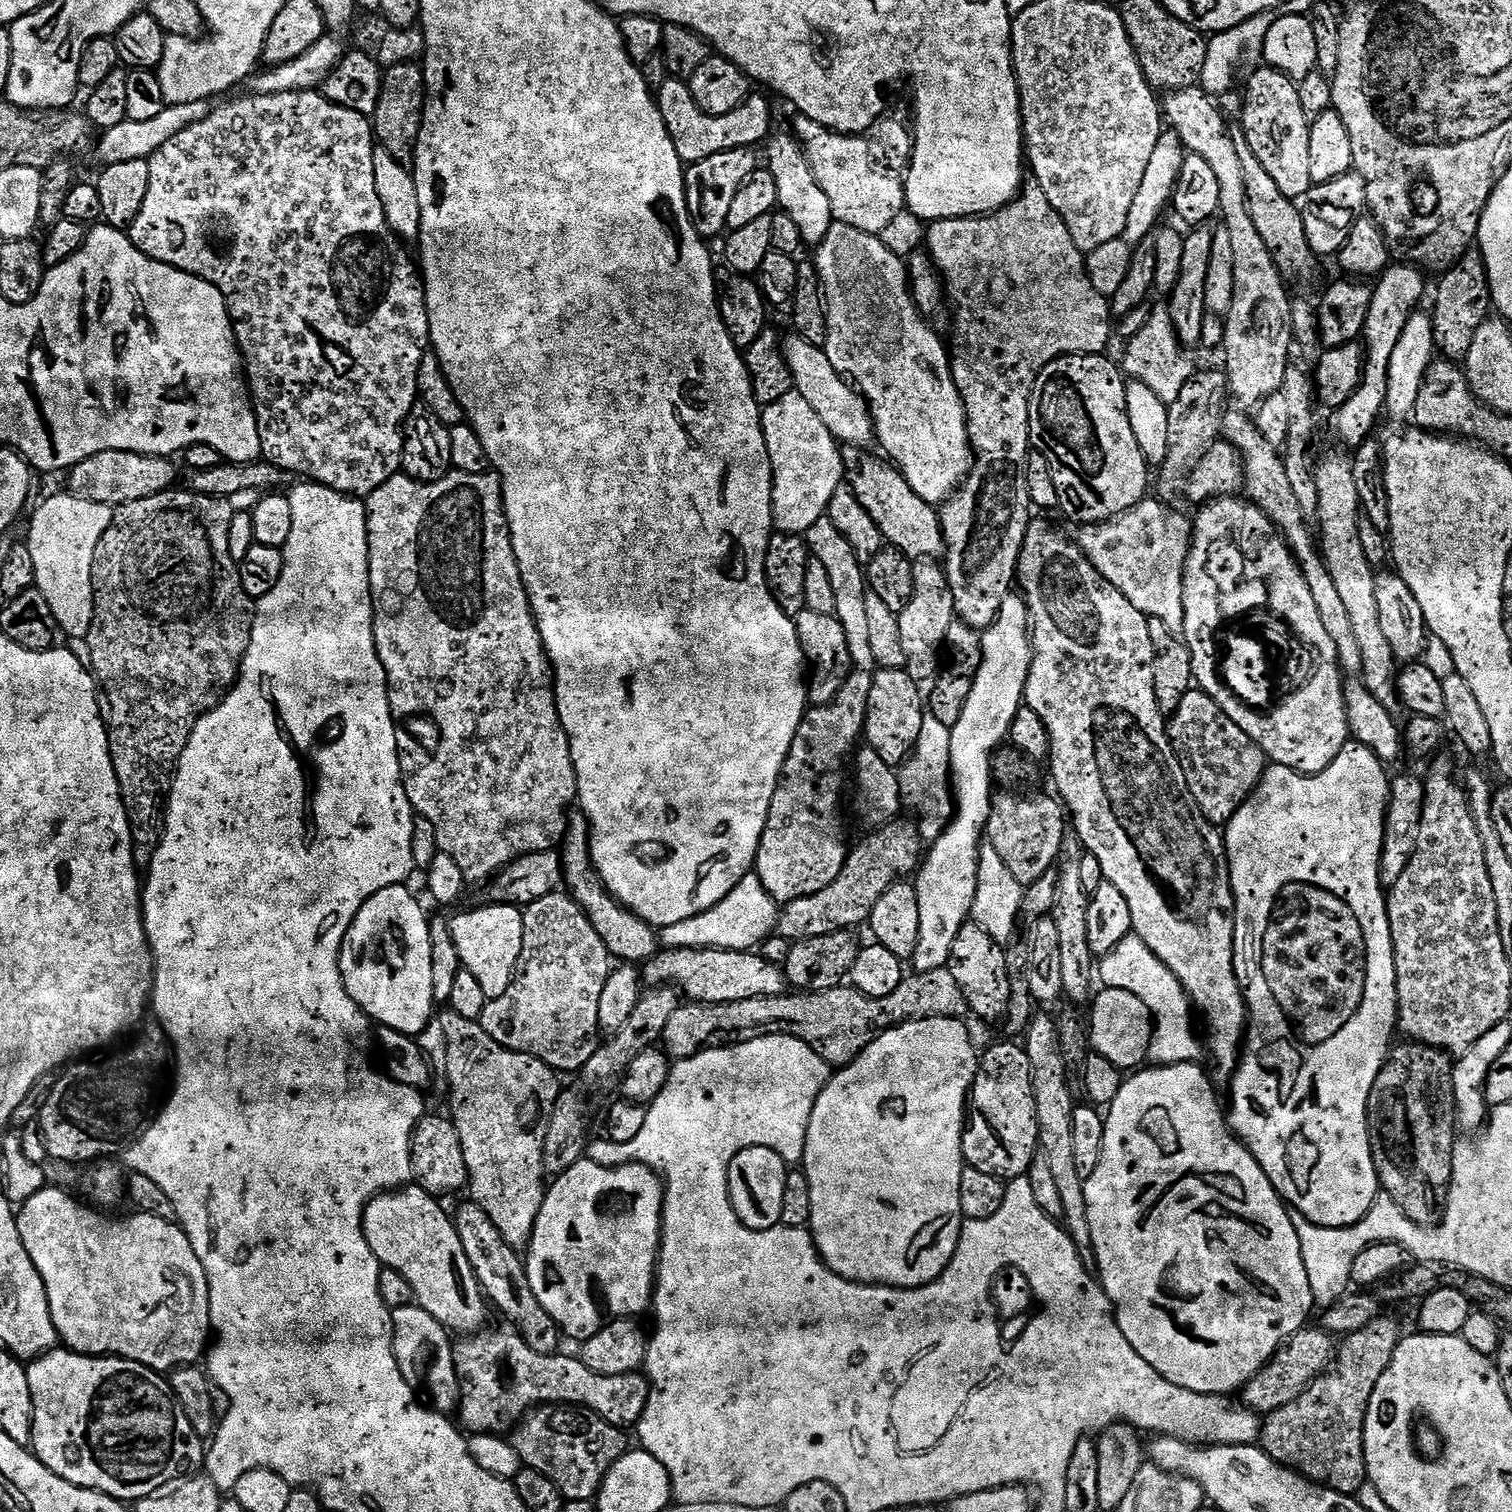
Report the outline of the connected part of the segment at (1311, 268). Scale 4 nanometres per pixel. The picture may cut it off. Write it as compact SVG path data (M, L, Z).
M1232 128L1234 147L1238 149L1238 158L1242 162L1242 174L1246 178L1246 198L1250 216L1254 218L1254 226L1258 226L1258 232L1262 234L1262 240L1270 250L1272 257L1281 270L1293 272L1306 280L1314 275L1320 268L1321 257L1310 246L1306 238L1306 226L1304 225L1304 213L1301 205L1295 200L1286 198L1274 178L1270 178L1269 172L1262 167L1261 160L1250 150L1250 142L1246 142L1246 134L1243 128Z

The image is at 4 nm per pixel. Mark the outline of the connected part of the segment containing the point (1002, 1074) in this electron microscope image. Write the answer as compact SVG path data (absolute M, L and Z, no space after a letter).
M1019 1043L992 1044L979 1057L976 1076L972 1080L970 1115L967 1117L962 1138L964 1163L974 1170L982 1170L982 1174L990 1174L999 1180L1011 1182L1020 1176L1027 1176L1029 1166L1038 1155L1039 1146L1040 1131L1030 1074L1030 1058Z

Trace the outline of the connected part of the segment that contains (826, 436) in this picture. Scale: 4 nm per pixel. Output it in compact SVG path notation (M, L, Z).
M794 390L778 398L778 402L763 405L760 417L766 438L766 450L772 463L772 523L775 531L806 534L810 526L814 526L814 522L818 522L818 518L827 513L830 498L834 498L834 490L838 490L845 483L841 445L830 434L830 430L826 430L826 425L810 407L810 402L806 402L806 398L802 398L802 394Z

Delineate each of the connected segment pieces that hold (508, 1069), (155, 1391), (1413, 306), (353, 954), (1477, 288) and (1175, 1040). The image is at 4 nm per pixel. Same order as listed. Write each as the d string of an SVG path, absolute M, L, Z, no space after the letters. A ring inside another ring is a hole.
M451 1010L444 1011L439 1013L438 1019L445 1035L444 1076L448 1080L448 1096L452 1099L450 1119L458 1130L458 1138L462 1138L471 1199L490 1214L490 1222L498 1226L498 1234L502 1234L512 1248L527 1249L546 1191L546 1130L550 1130L556 1100L562 1091L561 1077L556 1069L542 1062L542 1058L534 1058L534 1054L522 1054L498 1046L498 1042L487 1036L477 1021L462 1018L462 1014Z
M63 1346L45 1352L43 1356L35 1357L27 1365L27 1369L30 1398L34 1402L30 1448L47 1468L54 1470L54 1474L58 1474L58 1478L66 1478L66 1482L74 1486L113 1496L121 1502L135 1502L146 1498L146 1494L154 1494L158 1486L166 1486L166 1482L174 1482L174 1478L195 1473L203 1465L206 1455L205 1441L196 1433L194 1426L190 1426L190 1418L186 1418L182 1406L176 1404L176 1396L172 1393L171 1383L154 1369L142 1366L133 1360L123 1360L121 1356L84 1356L81 1352L73 1352Z
M1407 262L1393 263L1387 270L1380 273L1372 288L1372 298L1370 300L1370 310L1366 314L1366 326L1362 337L1363 347L1366 349L1364 354L1364 377L1360 380L1360 386L1350 402L1346 402L1342 407L1335 409L1336 416L1336 436L1349 449L1355 450L1373 435L1376 423L1386 412L1388 402L1388 371L1390 370L1390 358L1394 354L1394 346L1398 346L1398 338L1402 338L1402 330L1406 330L1406 322L1421 307L1420 299L1424 296L1424 276L1425 273L1419 267Z
M404 884L386 886L364 903L362 910L352 919L340 947L340 969L344 988L358 1002L358 1006L380 1028L398 1030L403 1036L416 1038L434 1019L434 962L430 962L430 930L432 924L416 901L414 893Z
M1479 251L1467 252L1455 268L1443 273L1440 285L1436 288L1436 312L1431 313L1432 333L1436 339L1436 347L1447 359L1463 361L1464 356L1474 343L1474 334L1478 334L1478 326L1489 319L1488 308L1493 307L1492 287L1488 281L1488 267L1484 265L1484 257Z
M1129 934L1114 946L1099 961L1098 980L1104 988L1117 988L1134 994L1144 1004L1145 1009L1156 1019L1156 1029L1150 1032L1147 1059L1153 1065L1186 1064L1199 1061L1200 1052L1196 1049L1196 1040L1188 1033L1188 1020L1184 1017L1184 1004L1186 996L1180 987L1178 978L1168 969L1162 961L1138 938Z

